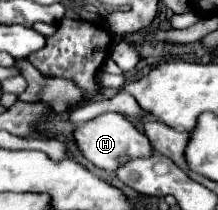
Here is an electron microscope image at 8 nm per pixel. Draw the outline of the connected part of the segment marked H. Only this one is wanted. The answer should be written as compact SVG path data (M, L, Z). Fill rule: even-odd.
M104 113L98 115L92 121L86 121L84 125L76 127L74 139L82 155L92 161L96 167L106 169L106 171L116 171L124 161L136 159L136 157L148 157L152 153L150 141L146 139L144 133L140 133L124 115L120 113Z

